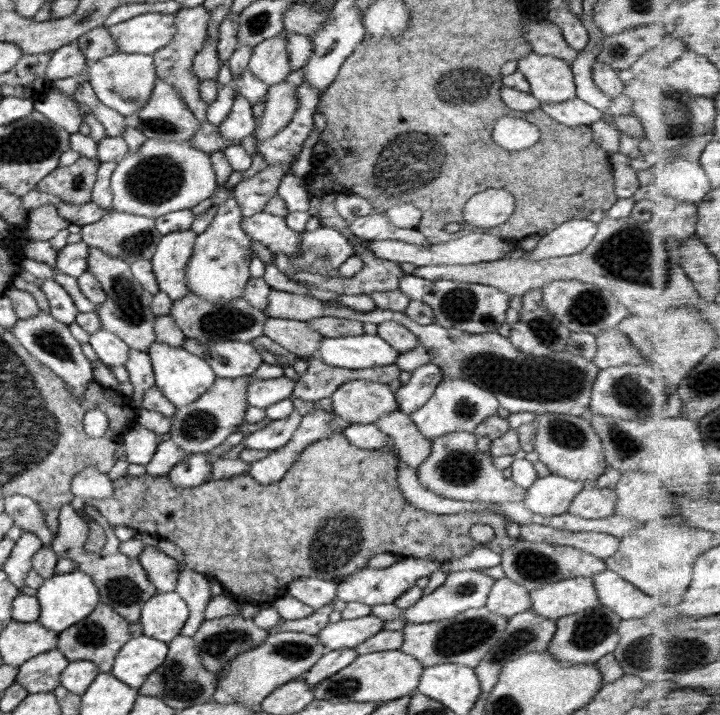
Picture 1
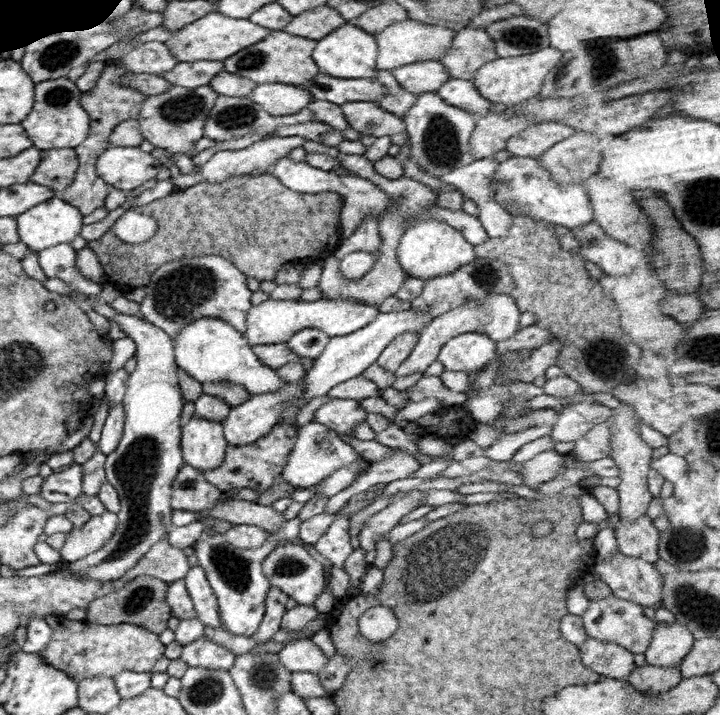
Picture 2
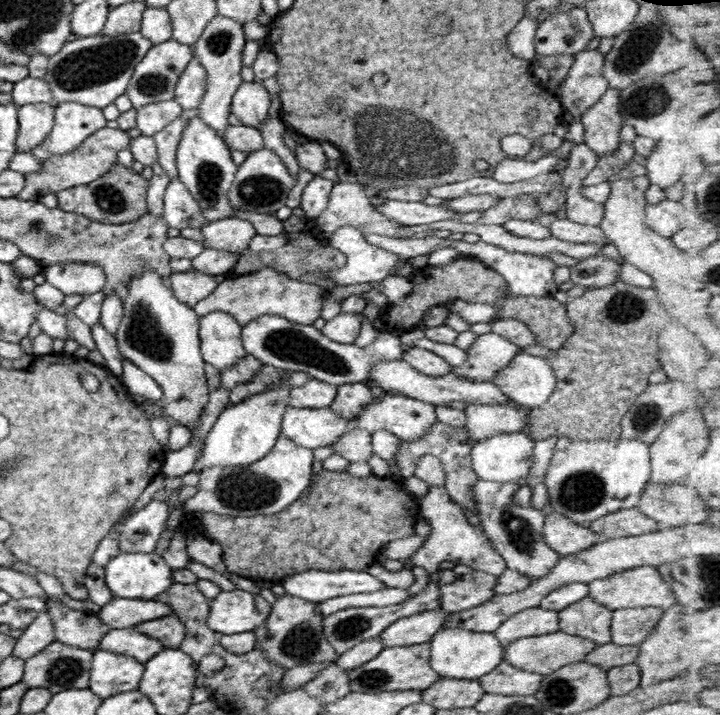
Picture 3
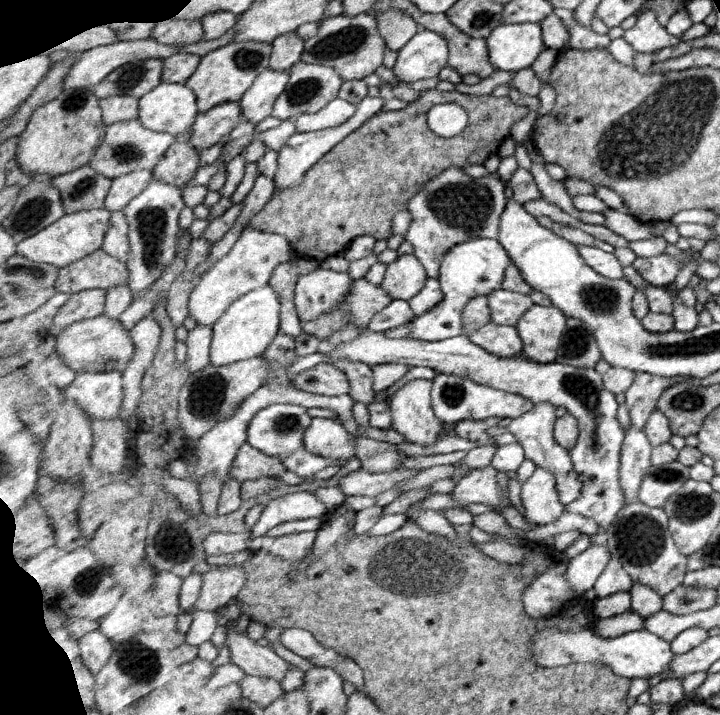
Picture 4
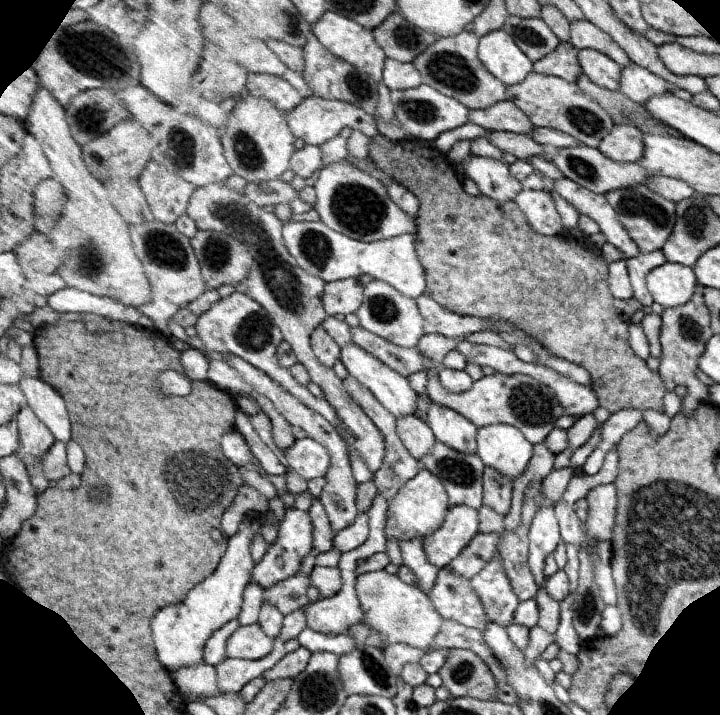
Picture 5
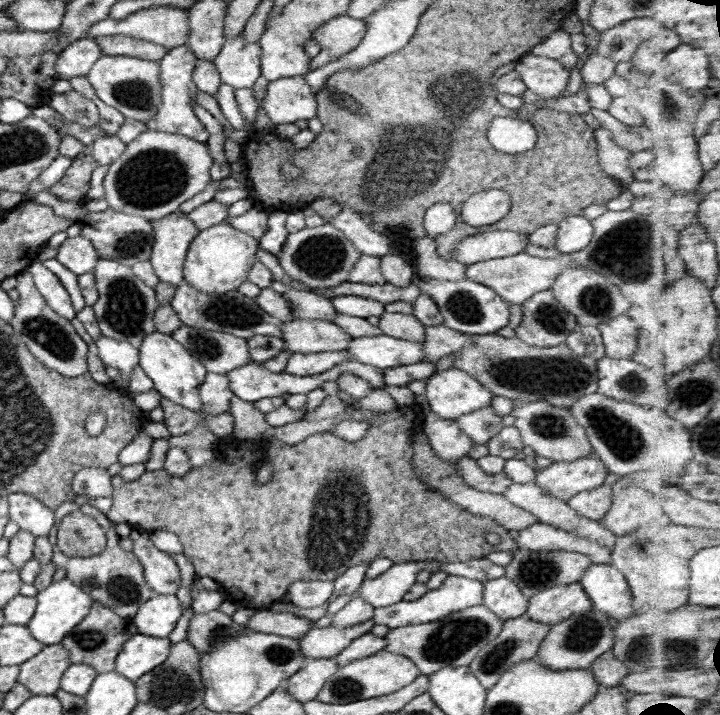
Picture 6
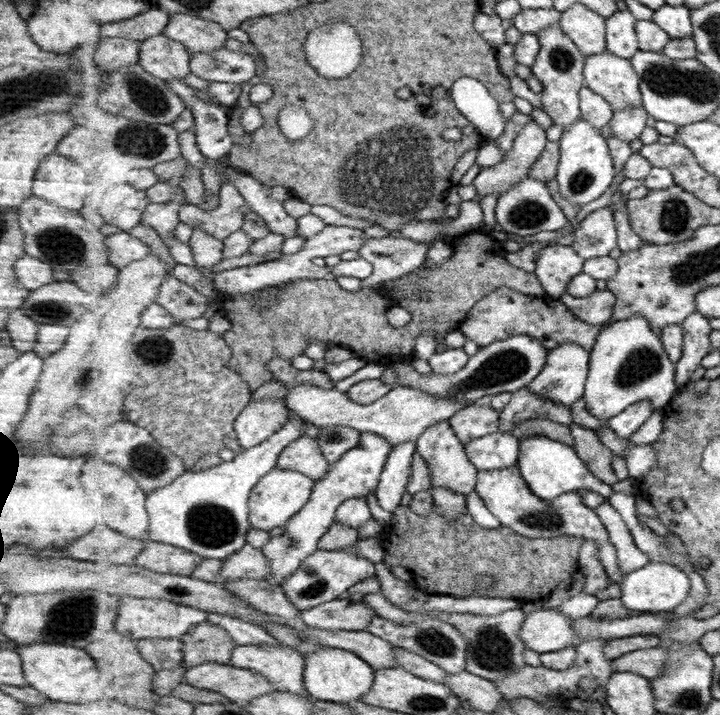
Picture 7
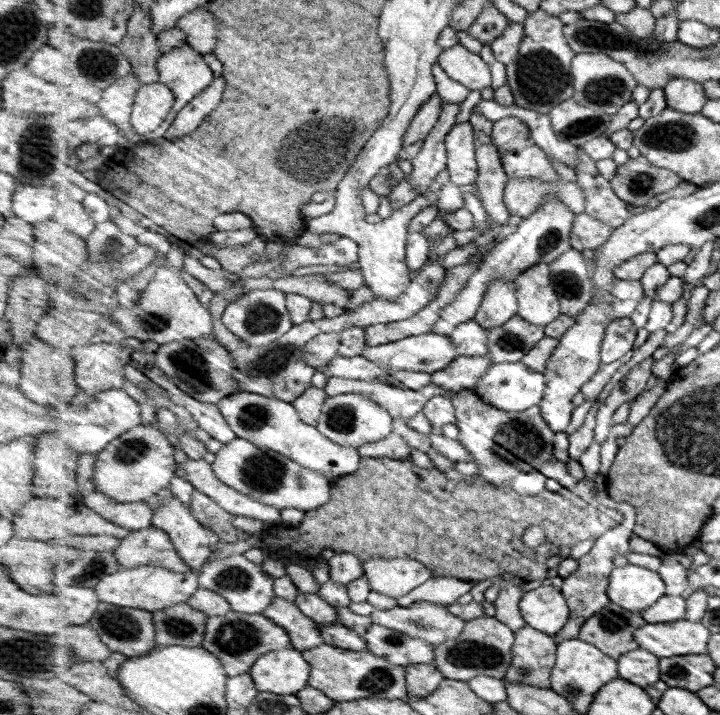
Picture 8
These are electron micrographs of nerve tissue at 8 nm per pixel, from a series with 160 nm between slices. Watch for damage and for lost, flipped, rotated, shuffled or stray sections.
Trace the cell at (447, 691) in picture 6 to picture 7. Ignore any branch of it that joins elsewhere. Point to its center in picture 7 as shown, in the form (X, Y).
(330, 675)

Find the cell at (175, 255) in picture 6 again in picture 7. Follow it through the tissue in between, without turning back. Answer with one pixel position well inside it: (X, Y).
(562, 379)

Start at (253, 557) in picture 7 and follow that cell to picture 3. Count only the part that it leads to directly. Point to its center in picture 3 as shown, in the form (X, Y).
(566, 537)

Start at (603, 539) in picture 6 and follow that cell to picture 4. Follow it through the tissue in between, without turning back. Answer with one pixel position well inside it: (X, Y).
(247, 265)

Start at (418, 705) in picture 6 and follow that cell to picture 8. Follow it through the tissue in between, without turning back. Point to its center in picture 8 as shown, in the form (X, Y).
(267, 708)

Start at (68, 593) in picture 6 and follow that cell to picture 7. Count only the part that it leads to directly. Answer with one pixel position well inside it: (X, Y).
(658, 588)

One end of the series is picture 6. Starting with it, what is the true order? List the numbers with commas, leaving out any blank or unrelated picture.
6, 1, 5, 8, 4, 2, 3, 7

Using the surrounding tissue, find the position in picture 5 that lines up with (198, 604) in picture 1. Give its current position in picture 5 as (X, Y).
(643, 273)

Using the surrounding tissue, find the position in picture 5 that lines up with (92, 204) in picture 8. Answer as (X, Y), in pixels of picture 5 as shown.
(57, 303)

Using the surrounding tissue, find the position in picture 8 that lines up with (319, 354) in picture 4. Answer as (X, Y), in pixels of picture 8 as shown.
(323, 377)

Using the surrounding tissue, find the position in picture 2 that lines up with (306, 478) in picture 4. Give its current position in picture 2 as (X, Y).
(478, 415)

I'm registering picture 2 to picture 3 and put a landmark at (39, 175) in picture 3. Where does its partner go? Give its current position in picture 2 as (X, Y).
(75, 642)

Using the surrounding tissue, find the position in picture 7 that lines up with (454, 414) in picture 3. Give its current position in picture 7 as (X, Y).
(335, 442)

